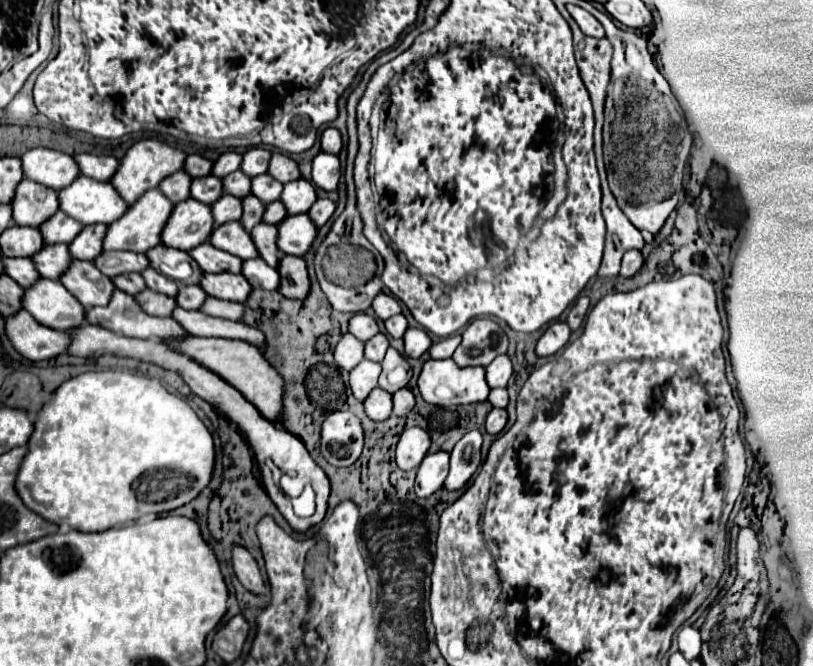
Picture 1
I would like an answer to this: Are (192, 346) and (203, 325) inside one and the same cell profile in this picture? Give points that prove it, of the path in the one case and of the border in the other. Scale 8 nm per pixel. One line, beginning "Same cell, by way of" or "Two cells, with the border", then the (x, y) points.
Two cells, with the border (190, 335), (244, 340), (249, 342), (249, 344), (258, 346), (259, 350), (263, 351)

